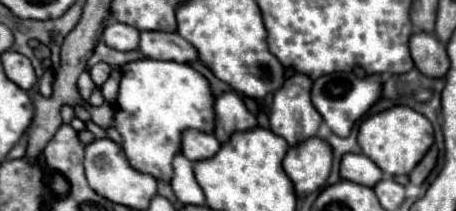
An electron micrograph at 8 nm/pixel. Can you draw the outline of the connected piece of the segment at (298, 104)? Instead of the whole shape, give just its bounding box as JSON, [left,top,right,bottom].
[270,72,322,146]

